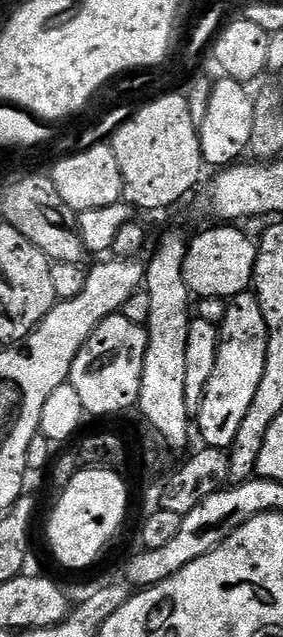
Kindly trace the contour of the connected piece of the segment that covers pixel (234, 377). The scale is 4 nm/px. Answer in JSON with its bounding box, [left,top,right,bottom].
[195,291,267,450]

